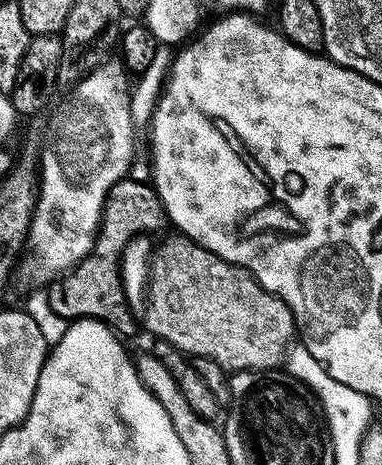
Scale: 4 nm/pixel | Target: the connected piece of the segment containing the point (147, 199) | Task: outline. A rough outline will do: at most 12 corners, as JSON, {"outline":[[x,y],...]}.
{"outline":[[152,183],[111,186],[87,258],[47,288],[68,322],[139,332],[121,255],[166,227]]}

